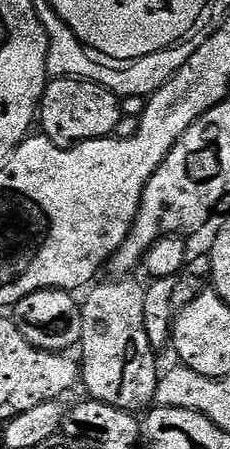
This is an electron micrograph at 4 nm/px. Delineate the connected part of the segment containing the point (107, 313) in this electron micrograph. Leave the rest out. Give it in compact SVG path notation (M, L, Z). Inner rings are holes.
M135 277L110 278L96 282L81 303L81 387L105 405L143 413L155 402L161 374L161 367L155 364L156 348L149 345L145 334L145 287L131 279Z

